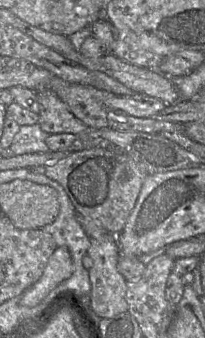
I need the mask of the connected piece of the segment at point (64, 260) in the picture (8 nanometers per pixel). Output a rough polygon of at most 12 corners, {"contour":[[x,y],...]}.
{"contour":[[57,247],[33,285],[20,295],[38,305],[73,273],[67,247]]}

